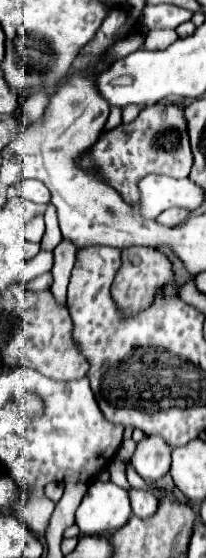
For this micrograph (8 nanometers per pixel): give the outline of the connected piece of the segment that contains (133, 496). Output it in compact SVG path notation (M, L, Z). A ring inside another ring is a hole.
M135 488L129 490L129 500L131 500L133 514L139 516L139 518L149 518L159 508L157 498L151 492L147 492L147 490L135 490Z

